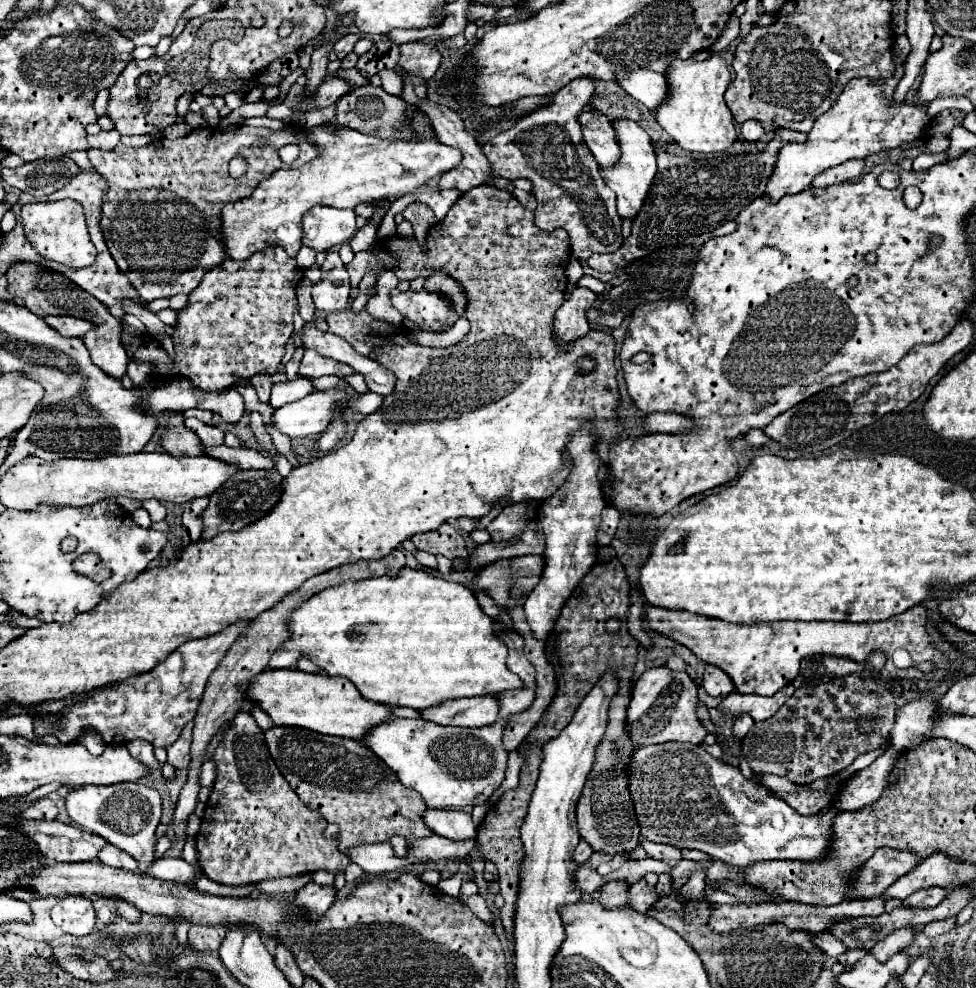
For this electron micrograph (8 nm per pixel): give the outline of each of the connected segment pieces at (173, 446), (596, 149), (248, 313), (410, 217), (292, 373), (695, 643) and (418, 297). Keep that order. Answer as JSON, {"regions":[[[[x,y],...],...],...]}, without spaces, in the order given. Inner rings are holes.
{"regions":[[[[170,413],[170,427],[164,429],[162,435],[162,447],[172,453],[172,455],[186,455],[186,457],[196,457],[202,453],[200,449],[200,439],[196,433],[184,427],[184,417],[178,413]]],[[[586,109],[580,113],[578,123],[582,127],[582,137],[592,155],[596,157],[598,165],[614,165],[620,157],[620,147],[614,139],[614,129],[610,125],[610,119],[594,109]]],[[[282,247],[258,251],[248,261],[226,259],[204,275],[202,283],[190,293],[188,305],[180,311],[174,329],[176,361],[170,361],[160,345],[150,345],[148,337],[130,337],[128,331],[122,331],[128,355],[152,363],[154,381],[184,375],[202,391],[230,389],[240,379],[250,379],[260,371],[274,375],[294,331],[294,313],[298,313],[295,288],[305,270],[301,269],[300,277],[294,259]]],[[[412,203],[412,205],[408,205],[402,215],[404,215],[406,221],[410,221],[414,225],[414,235],[416,235],[416,239],[418,239],[420,245],[424,243],[424,237],[426,237],[428,229],[438,221],[436,215],[434,215],[434,211],[428,205],[424,205],[424,203]]],[[[298,347],[294,351],[294,355],[292,355],[292,359],[286,363],[286,375],[288,375],[288,379],[296,379],[298,377],[298,365],[300,365],[302,355],[304,355],[304,349]]],[[[658,607],[646,609],[648,629],[674,639],[676,643],[688,647],[698,659],[708,665],[716,665],[730,675],[736,689],[740,693],[756,693],[756,695],[774,695],[784,685],[792,683],[798,675],[800,661],[808,655],[838,655],[850,657],[858,663],[864,663],[872,653],[872,645],[884,651],[886,665],[880,673],[882,679],[930,679],[940,681],[950,673],[950,663],[944,659],[940,651],[936,651],[926,635],[926,609],[912,607],[896,617],[878,623],[832,623],[832,621],[776,621],[776,623],[760,623],[760,625],[730,625],[720,619],[708,619],[700,615],[692,615],[688,611],[668,611]],[[896,649],[906,649],[912,657],[912,667],[898,669],[892,663],[892,653]],[[918,663],[932,663],[934,671],[922,673]]],[[[392,291],[392,305],[404,315],[404,327],[416,329],[416,325],[432,331],[440,331],[442,327],[450,327],[458,317],[452,311],[450,301],[446,301],[440,293],[400,293]]]]}

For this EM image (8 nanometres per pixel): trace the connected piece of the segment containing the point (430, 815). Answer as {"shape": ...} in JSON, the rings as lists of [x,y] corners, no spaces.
{"shape":[[[426,809],[424,823],[434,829],[434,833],[464,841],[464,839],[476,839],[476,825],[472,823],[472,817],[460,809],[446,811],[446,809]]]}

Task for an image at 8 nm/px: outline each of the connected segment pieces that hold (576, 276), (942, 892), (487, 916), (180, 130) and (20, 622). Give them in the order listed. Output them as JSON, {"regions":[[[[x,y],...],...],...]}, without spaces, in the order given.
{"regions":[[[[572,259],[570,265],[568,265],[568,269],[566,269],[568,283],[570,283],[570,285],[578,285],[578,281],[580,281],[582,275],[584,275],[584,273],[582,273],[582,263],[580,263],[578,259]]],[[[930,887],[930,889],[924,889],[924,891],[916,891],[912,893],[908,899],[902,901],[904,907],[912,907],[912,909],[930,909],[930,907],[936,907],[940,905],[940,901],[946,897],[946,889],[942,887]]],[[[472,895],[472,897],[468,897],[466,901],[464,901],[470,909],[472,909],[472,913],[476,913],[484,923],[488,923],[488,925],[494,925],[494,919],[492,919],[492,911],[488,909],[488,905],[486,905],[486,901],[480,897],[480,895]]],[[[180,121],[180,123],[170,125],[170,127],[164,131],[164,137],[166,137],[166,139],[180,139],[180,137],[186,137],[190,131],[192,131],[192,127],[190,127],[188,123]]],[[[20,615],[18,618],[11,622],[12,627],[22,628],[36,628],[42,625],[42,622],[36,617],[28,617],[26,615]]]]}

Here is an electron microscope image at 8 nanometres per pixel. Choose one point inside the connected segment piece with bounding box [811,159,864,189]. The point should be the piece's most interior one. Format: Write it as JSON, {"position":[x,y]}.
{"position":[850,170]}

